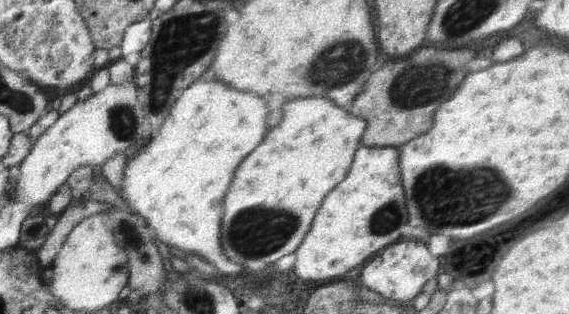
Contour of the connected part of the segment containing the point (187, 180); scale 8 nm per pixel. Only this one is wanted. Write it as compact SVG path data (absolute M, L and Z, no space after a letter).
M215 78L191 84L174 106L149 143L127 160L122 185L125 208L145 219L166 246L198 254L225 274L239 274L239 265L226 255L221 242L221 202L235 168L265 138L269 110L257 94L235 90Z

